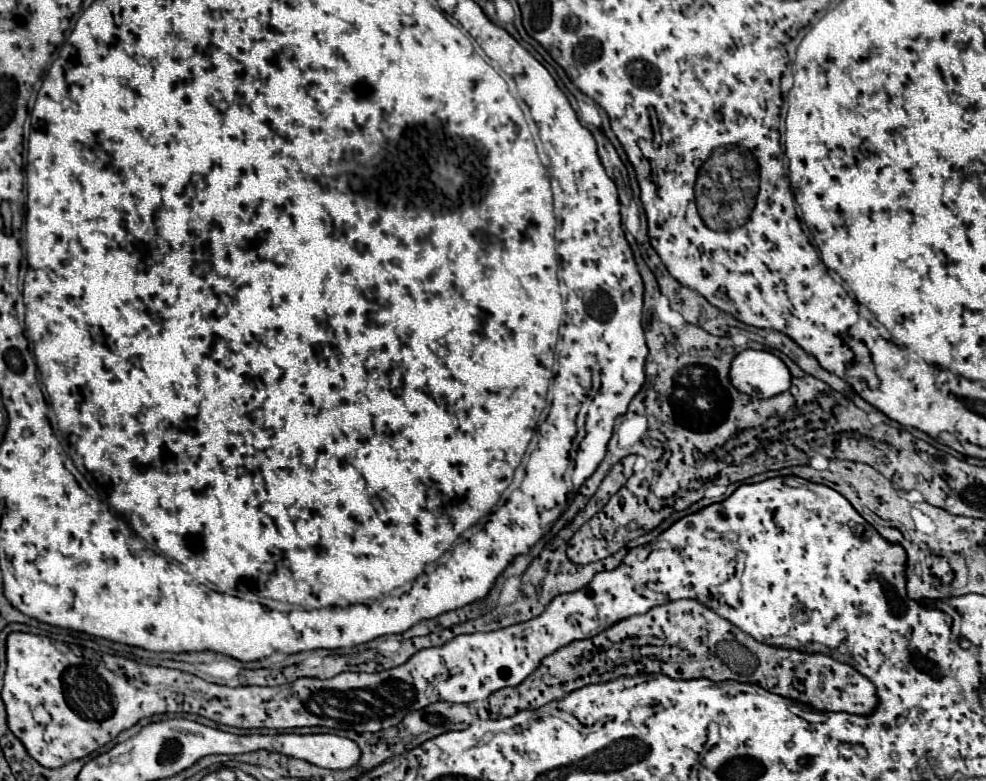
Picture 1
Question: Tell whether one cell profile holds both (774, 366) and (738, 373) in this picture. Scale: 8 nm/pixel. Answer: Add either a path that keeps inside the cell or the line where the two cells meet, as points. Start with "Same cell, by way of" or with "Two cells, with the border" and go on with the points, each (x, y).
Same cell, by way of (756, 367)

